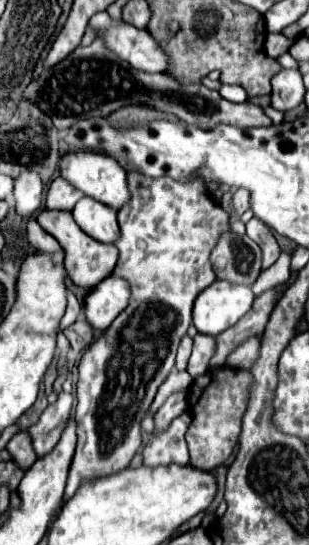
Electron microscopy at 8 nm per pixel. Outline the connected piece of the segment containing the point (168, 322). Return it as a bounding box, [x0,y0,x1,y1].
[63,174,231,502]

